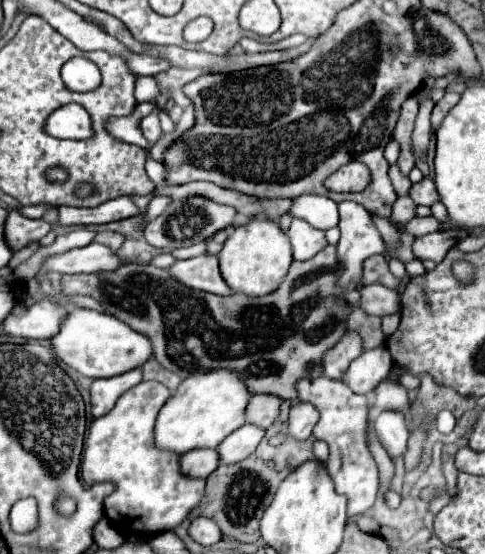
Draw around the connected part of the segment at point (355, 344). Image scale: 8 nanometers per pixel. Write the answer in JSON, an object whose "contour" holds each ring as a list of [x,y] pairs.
{"contour":[[[348,332],[334,348],[330,348],[324,356],[324,376],[342,380],[344,370],[350,366],[354,358],[362,354],[362,338],[356,332]]]}

